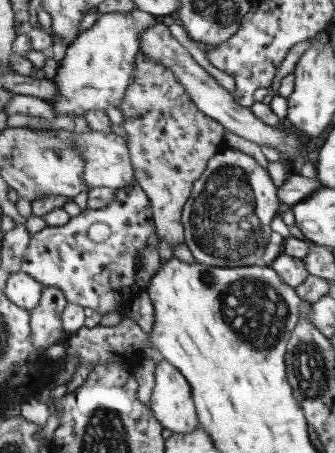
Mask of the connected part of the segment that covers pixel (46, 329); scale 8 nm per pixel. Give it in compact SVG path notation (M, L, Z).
M45 288L38 306L31 312L32 333L35 336L36 349L47 349L54 346L60 338L62 331L65 331L63 325L64 309L67 306L67 297L60 288Z

